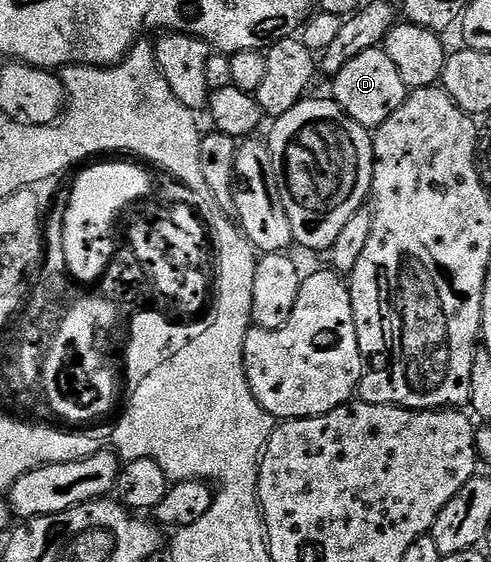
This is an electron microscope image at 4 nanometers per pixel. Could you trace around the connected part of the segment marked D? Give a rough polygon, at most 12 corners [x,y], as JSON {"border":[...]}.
{"border":[[383,47],[350,58],[331,99],[380,128],[410,91]]}

